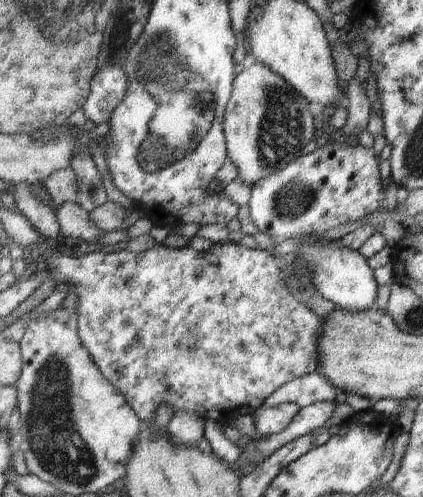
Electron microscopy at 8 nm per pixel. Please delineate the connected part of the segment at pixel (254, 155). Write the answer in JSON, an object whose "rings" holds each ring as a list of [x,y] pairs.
{"rings":[[[247,60],[241,72],[235,75],[234,92],[226,104],[222,120],[225,133],[227,158],[237,170],[236,177],[245,185],[252,185],[256,180],[275,174],[286,164],[293,162],[303,154],[305,144],[313,136],[313,118],[309,112],[307,100],[303,98],[282,76],[271,72],[265,64],[257,60]]]}

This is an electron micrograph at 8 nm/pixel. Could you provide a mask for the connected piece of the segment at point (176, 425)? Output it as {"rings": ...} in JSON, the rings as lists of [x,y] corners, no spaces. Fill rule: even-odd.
{"rings":[[[179,412],[170,419],[167,430],[171,440],[179,446],[197,446],[203,436],[203,418],[191,412]]]}

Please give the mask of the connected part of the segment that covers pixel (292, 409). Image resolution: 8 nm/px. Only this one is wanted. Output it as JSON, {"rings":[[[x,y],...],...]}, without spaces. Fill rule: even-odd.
{"rings":[[[281,403],[273,408],[263,408],[260,405],[254,412],[254,429],[257,436],[271,436],[279,430],[283,430],[290,420],[293,420],[298,406],[289,403]]]}

